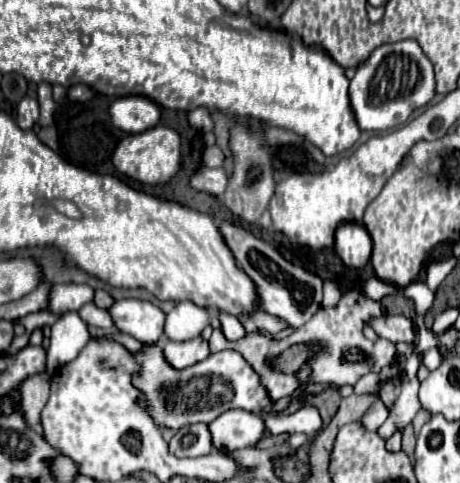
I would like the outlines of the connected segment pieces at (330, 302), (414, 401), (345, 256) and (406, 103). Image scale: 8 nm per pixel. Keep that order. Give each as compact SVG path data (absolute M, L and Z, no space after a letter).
M328 280L328 282L324 284L324 302L322 302L322 306L336 306L340 296L342 296L342 290L340 290L340 286Z
M408 380L402 382L402 394L398 396L396 404L390 408L386 422L376 430L380 438L390 438L396 430L402 430L404 426L408 426L412 422L412 418L416 416L416 412L420 410L420 402L418 402L418 380Z
M346 222L346 226L338 226L336 252L346 266L362 268L372 254L372 238L358 222Z
M402 40L394 44L382 44L364 64L358 66L354 78L350 80L350 108L354 110L360 130L384 132L404 124L416 108L426 106L436 94L434 88L432 62L422 52L418 42Z

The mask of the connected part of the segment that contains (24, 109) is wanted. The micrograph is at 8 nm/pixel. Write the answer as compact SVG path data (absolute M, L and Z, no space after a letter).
M22 98L22 102L18 104L18 112L16 112L16 122L22 130L30 130L36 122L38 122L38 114L40 114L40 108L38 108L38 100L36 98Z

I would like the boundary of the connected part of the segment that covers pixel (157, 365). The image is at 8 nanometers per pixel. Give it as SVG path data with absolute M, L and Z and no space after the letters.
M158 342L154 344L142 344L140 352L132 352L134 360L138 362L140 370L132 374L134 386L138 386L138 392L142 394L142 402L150 406L150 414L154 414L154 422L162 428L180 430L188 424L210 424L218 414L224 414L232 408L242 408L254 414L274 412L276 400L266 394L262 380L254 372L254 368L242 358L242 354L234 350L224 350L210 354L206 360L196 362L194 366L188 366L186 370L174 370L162 352L162 346Z

